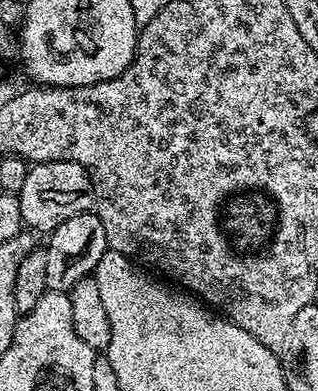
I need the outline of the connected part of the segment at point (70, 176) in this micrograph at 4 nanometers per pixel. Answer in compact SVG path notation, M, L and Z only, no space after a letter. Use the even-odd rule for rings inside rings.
M53 160L43 164L30 164L28 179L16 193L20 202L20 218L27 229L38 234L49 234L60 222L68 222L81 212L95 207L94 184L84 166L71 160Z

